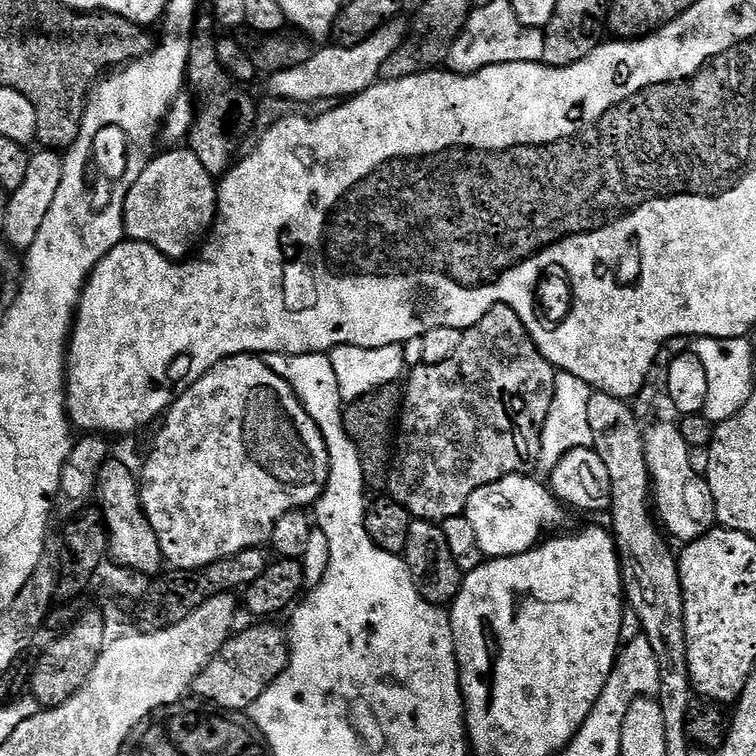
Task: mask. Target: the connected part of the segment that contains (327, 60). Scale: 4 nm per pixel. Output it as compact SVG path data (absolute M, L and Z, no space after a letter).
M397 18L392 23L387 24L375 32L370 38L366 38L366 42L362 42L353 48L341 48L339 46L331 46L332 48L324 48L313 51L310 62L302 62L302 66L294 66L294 70L282 70L281 72L271 73L268 88L271 94L277 100L290 100L293 105L312 104L315 100L332 100L328 102L340 102L345 98L357 96L359 92L366 91L369 86L380 80L380 71L382 70L382 62L386 62L386 58L390 58L390 54L394 54L394 50L398 50L398 46L406 39L406 24L403 19Z

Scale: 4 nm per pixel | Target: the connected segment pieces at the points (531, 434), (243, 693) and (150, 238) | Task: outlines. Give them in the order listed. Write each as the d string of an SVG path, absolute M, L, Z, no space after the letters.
M499 304L494 306L482 319L465 331L462 346L458 346L458 354L454 358L446 358L446 362L437 364L417 363L417 368L407 373L404 389L404 411L400 414L398 425L398 439L394 444L394 467L388 478L387 495L404 507L413 518L417 520L430 520L443 522L455 516L465 515L470 494L490 482L498 482L507 476L523 476L531 473L535 464L541 463L540 443L542 430L546 422L546 414L550 414L550 402L554 402L554 382L557 369L552 367L545 356L540 353L538 346L532 340L531 334L526 330L522 318L510 306Z
M257 622L250 629L244 629L228 637L222 646L219 656L215 656L206 667L194 678L190 689L193 697L207 702L224 712L244 712L251 709L266 689L277 680L288 665L288 634L283 627L279 628L276 622Z
M176 146L172 152L164 152L156 156L136 176L136 181L128 184L128 193L124 203L124 234L129 240L146 242L154 246L154 250L177 262L191 257L198 245L212 231L216 223L216 189L217 181L198 162L198 154L194 154L187 146Z

